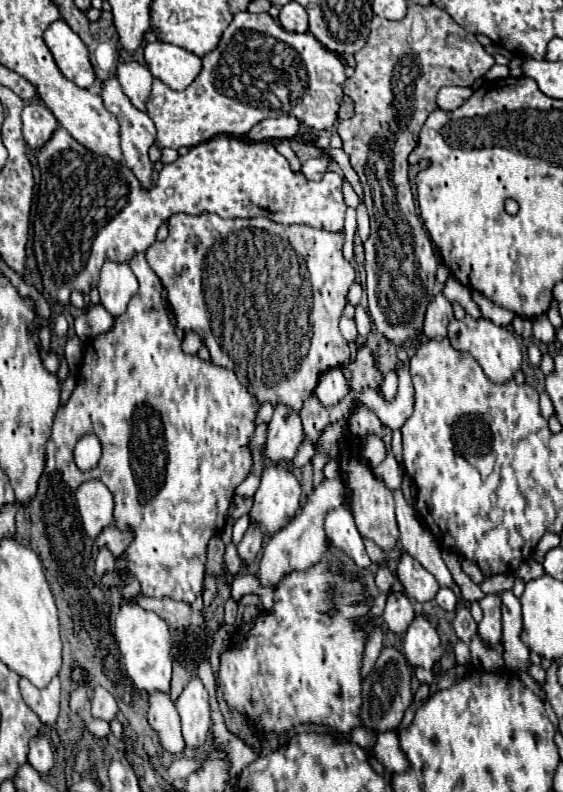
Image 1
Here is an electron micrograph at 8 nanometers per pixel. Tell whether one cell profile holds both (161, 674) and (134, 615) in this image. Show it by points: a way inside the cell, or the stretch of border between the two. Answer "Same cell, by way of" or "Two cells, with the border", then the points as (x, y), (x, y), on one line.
Same cell, by way of (159, 665)

